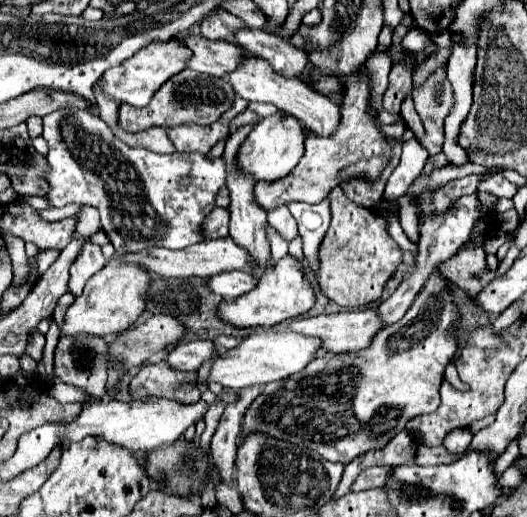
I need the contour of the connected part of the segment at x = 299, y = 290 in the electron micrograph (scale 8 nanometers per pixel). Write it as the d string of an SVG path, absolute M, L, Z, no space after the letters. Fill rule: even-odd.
M285 256L259 276L257 288L245 292L245 296L239 296L235 300L221 302L217 308L217 316L219 316L219 320L223 320L225 324L231 324L235 328L275 326L287 318L305 314L313 304L315 304L315 294L313 294L309 280L305 278L303 264L297 262L293 256Z

